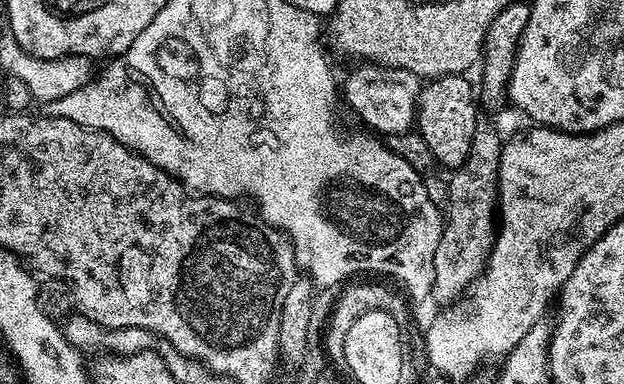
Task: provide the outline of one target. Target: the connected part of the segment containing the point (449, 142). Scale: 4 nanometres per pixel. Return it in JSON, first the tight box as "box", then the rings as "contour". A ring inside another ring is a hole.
{"box":[415,74,479,169],"contour":[[[464,74],[441,75],[422,86],[421,97],[417,100],[415,131],[427,143],[436,162],[448,169],[459,168],[467,161],[479,118],[479,99],[474,84],[472,87],[465,78]]]}

